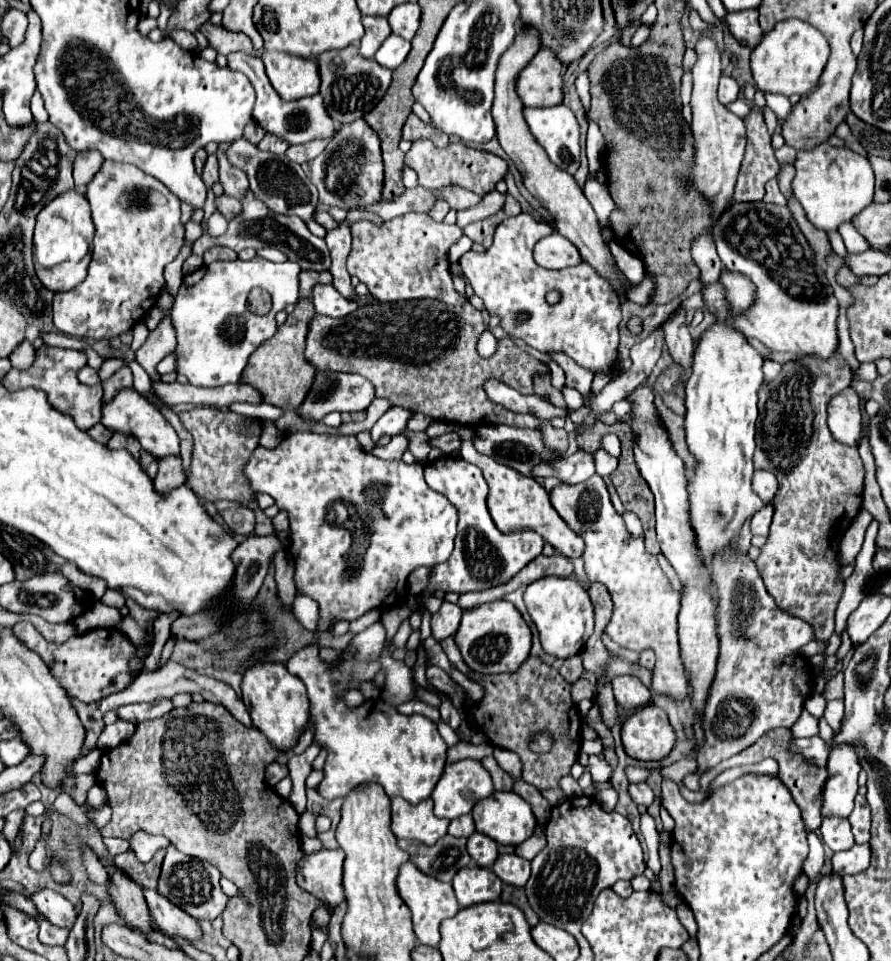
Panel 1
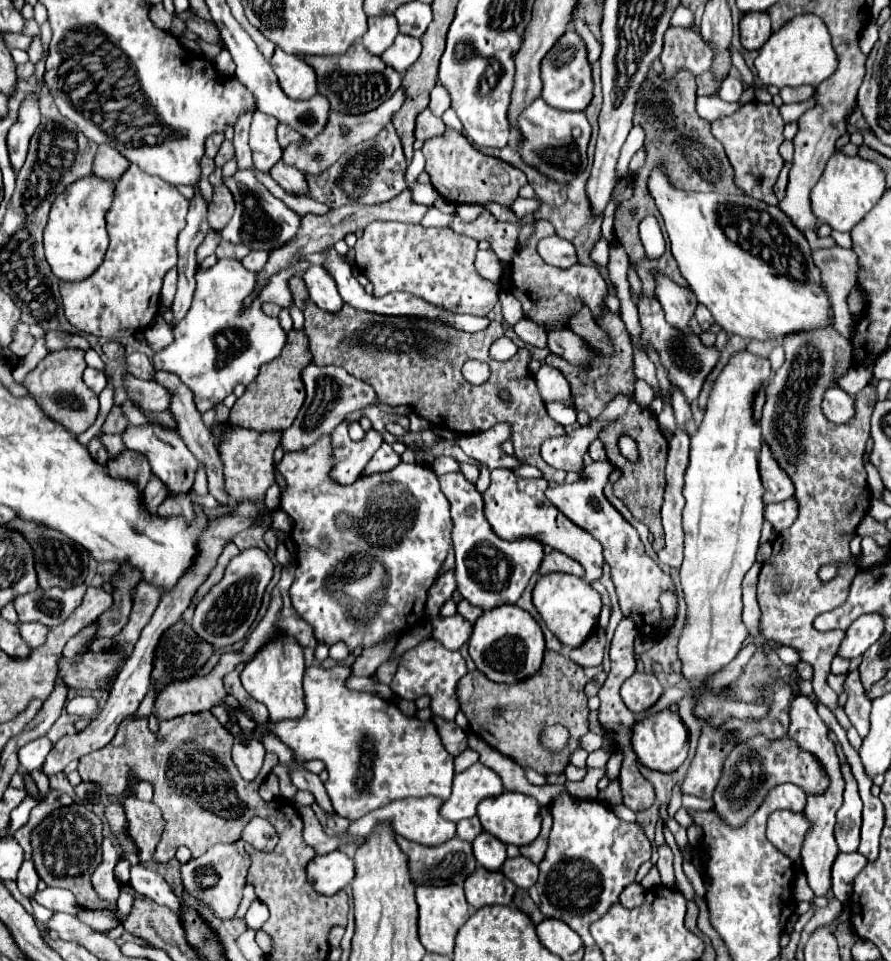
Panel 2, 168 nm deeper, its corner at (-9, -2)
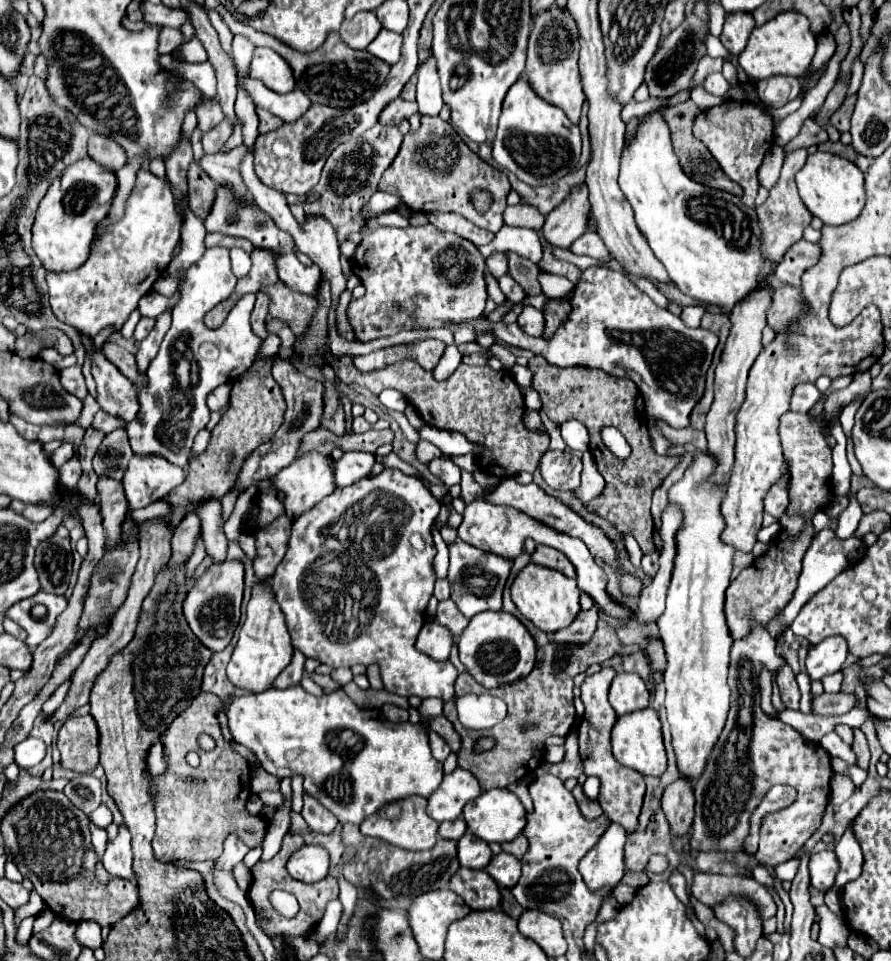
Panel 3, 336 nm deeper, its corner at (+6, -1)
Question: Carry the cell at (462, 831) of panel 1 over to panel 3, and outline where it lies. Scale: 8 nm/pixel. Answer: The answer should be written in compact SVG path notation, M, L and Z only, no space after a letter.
M462 818L440 824L440 836L446 840L458 840L464 832L466 832L466 822Z

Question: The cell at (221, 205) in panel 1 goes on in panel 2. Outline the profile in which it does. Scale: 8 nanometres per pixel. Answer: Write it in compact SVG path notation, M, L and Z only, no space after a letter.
M221 183L215 187L213 201L209 205L209 225L213 231L221 231L235 211L235 201L231 191Z

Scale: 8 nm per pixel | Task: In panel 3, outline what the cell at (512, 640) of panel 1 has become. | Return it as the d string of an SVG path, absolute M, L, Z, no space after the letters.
M504 610L476 614L462 632L458 640L458 650L460 650L460 660L466 666L468 674L484 688L496 688L526 678L536 662L534 638L516 616Z

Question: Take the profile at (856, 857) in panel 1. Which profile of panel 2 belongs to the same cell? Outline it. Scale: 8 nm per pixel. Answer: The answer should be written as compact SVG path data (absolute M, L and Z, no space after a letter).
M839 853L835 863L833 863L833 873L831 873L831 887L833 893L839 901L845 901L851 895L853 879L863 867L867 865L867 859L859 853Z

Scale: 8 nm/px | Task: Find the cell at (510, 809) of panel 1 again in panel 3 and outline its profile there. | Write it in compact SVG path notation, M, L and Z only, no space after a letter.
M508 788L482 792L464 806L462 816L468 828L486 842L510 842L526 826L526 810Z

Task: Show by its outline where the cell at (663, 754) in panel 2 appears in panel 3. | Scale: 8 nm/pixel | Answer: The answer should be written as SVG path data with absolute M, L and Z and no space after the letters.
M644 708L626 716L620 716L612 728L612 754L614 758L640 774L660 776L666 770L666 750L662 740L662 724L654 708Z

